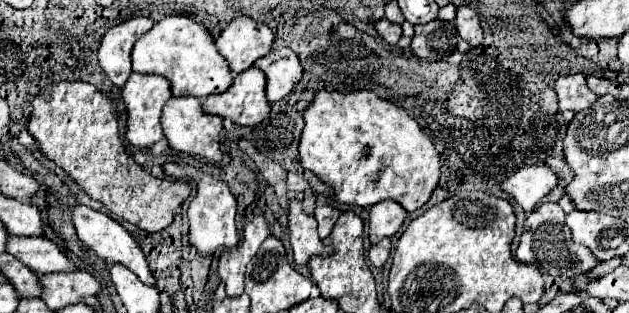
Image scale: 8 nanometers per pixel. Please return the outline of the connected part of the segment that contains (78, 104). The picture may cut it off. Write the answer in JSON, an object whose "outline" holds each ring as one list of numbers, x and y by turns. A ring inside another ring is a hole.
{"outline":[[74,80,52,84,32,100,28,132,38,140,42,154,62,166,90,198,142,230,160,232,172,224,174,208,190,196,190,186,182,180,150,176,128,154,118,124,120,118,112,100,92,84]]}

